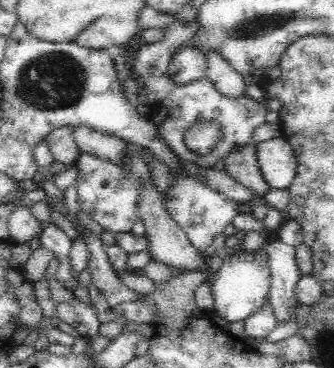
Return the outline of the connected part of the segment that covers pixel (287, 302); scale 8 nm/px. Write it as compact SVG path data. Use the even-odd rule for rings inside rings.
M270 231L268 237L268 269L272 273L272 287L268 291L268 301L278 317L278 323L286 323L286 321L294 321L288 311L290 305L300 305L296 295L294 295L294 287L296 281L300 277L300 269L296 267L296 249L286 245L276 231Z

